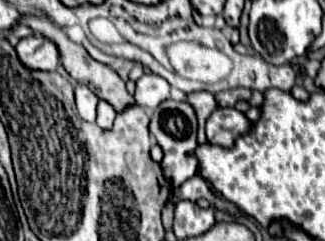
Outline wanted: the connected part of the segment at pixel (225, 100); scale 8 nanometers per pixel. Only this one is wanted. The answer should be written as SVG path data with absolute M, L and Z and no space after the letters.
M230 89L230 91L222 91L222 93L214 93L214 99L218 103L218 107L234 107L236 101L248 101L250 99L250 89Z

